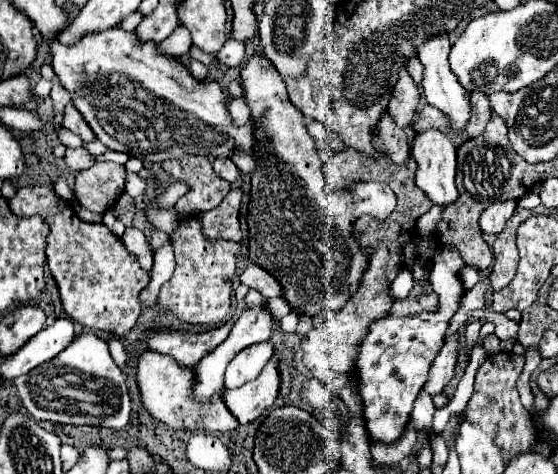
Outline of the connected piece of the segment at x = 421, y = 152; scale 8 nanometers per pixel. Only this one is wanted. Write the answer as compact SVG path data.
M427 129L419 133L413 141L411 153L417 161L417 173L415 173L415 183L419 189L427 193L427 197L437 203L437 205L449 205L453 203L459 193L455 189L455 167L457 167L457 147L453 143L447 143L447 137L437 131L437 129Z

